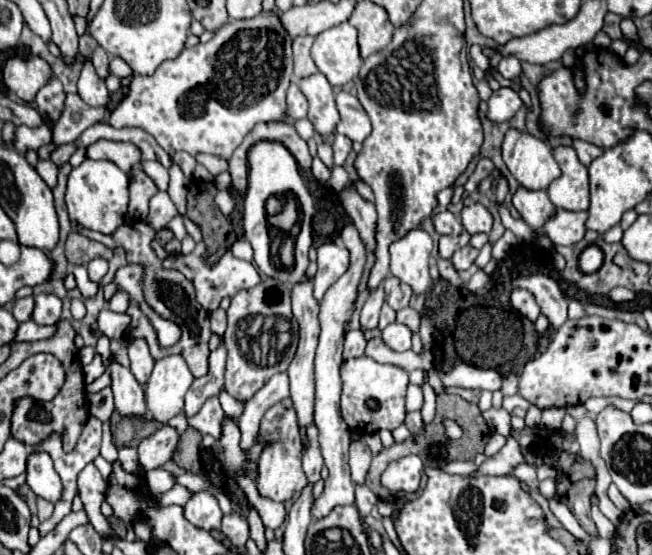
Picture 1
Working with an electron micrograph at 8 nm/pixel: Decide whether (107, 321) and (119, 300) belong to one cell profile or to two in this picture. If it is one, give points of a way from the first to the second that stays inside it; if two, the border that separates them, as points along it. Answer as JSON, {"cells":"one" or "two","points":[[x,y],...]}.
{"cells":"two","points":[[108,306],[109,309],[112,310],[112,312],[126,313]]}

